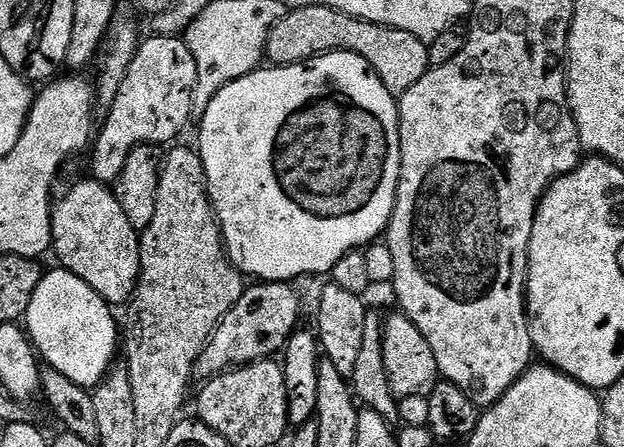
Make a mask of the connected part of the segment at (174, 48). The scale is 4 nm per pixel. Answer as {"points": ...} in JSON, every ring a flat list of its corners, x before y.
{"points":[[157,34,151,35,151,40,143,39,141,43,138,45,138,49,136,50,136,54,132,58,132,66,128,66,128,74,124,74,124,82,120,86,120,94,116,94,116,102,112,102,112,106,110,109,105,113,106,116,106,125,99,127,96,132,96,139,93,141,92,144,92,153,94,152,94,161,91,162,90,168,92,171,93,179,99,180,101,184,110,186,113,185,114,181,118,180,120,178,120,170,124,170,124,162,128,162,128,154,132,154,132,150,136,150,136,146,140,146,141,144,157,144,159,146,166,146,169,145,171,142,169,140,174,140,177,138,178,135,181,134,182,131,186,128,186,123,189,122,189,120,192,120,192,113,194,111,194,87,196,86,196,58,192,58,192,50,188,50,188,46,186,45,185,39,179,38,177,36,160,36]]}

